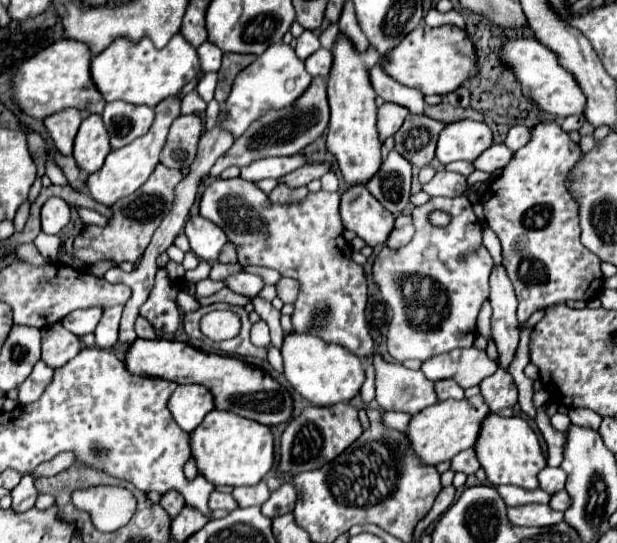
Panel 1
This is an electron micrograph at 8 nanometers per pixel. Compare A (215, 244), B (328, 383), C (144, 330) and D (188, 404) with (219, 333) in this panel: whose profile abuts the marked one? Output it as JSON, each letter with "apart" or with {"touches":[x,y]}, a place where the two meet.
{"A":"apart","B":"apart","C":"apart","D":"apart"}

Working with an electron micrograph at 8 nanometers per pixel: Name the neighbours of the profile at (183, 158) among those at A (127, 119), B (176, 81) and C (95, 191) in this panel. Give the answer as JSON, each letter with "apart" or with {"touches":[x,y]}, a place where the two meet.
{"A":"apart","B":"apart","C":{"touches":[166,136]}}

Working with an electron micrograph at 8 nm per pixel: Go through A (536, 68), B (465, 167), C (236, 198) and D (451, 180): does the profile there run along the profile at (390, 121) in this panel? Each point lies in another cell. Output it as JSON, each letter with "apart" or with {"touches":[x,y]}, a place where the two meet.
{"A":"apart","B":"apart","C":"apart","D":"apart"}

